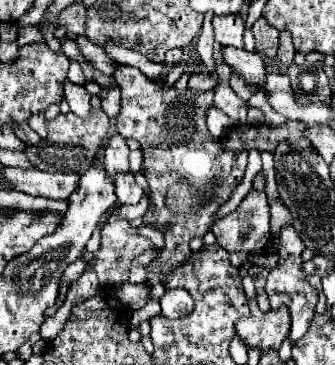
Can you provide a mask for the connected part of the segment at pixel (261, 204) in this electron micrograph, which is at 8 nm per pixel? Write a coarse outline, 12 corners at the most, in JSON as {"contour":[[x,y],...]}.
{"contour":[[265,191],[213,223],[233,267],[271,241]]}

